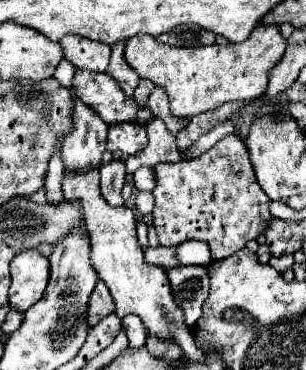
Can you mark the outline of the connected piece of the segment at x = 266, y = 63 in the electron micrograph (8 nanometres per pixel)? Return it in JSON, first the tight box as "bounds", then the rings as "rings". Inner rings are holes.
{"bounds":[125,24,287,118],"rings":[[[259,24],[259,26],[255,26],[255,30],[251,32],[251,36],[245,42],[227,44],[227,46],[211,44],[211,46],[193,46],[193,48],[181,46],[179,48],[179,46],[167,46],[149,34],[137,34],[125,42],[125,60],[141,78],[147,78],[153,84],[163,86],[167,90],[171,112],[175,112],[175,116],[191,118],[191,116],[197,116],[201,112],[213,110],[223,102],[255,100],[255,98],[263,96],[267,90],[269,72],[277,64],[277,60],[283,58],[285,46],[287,46],[287,40],[281,36],[279,26],[275,26],[275,24],[273,26]]]}

